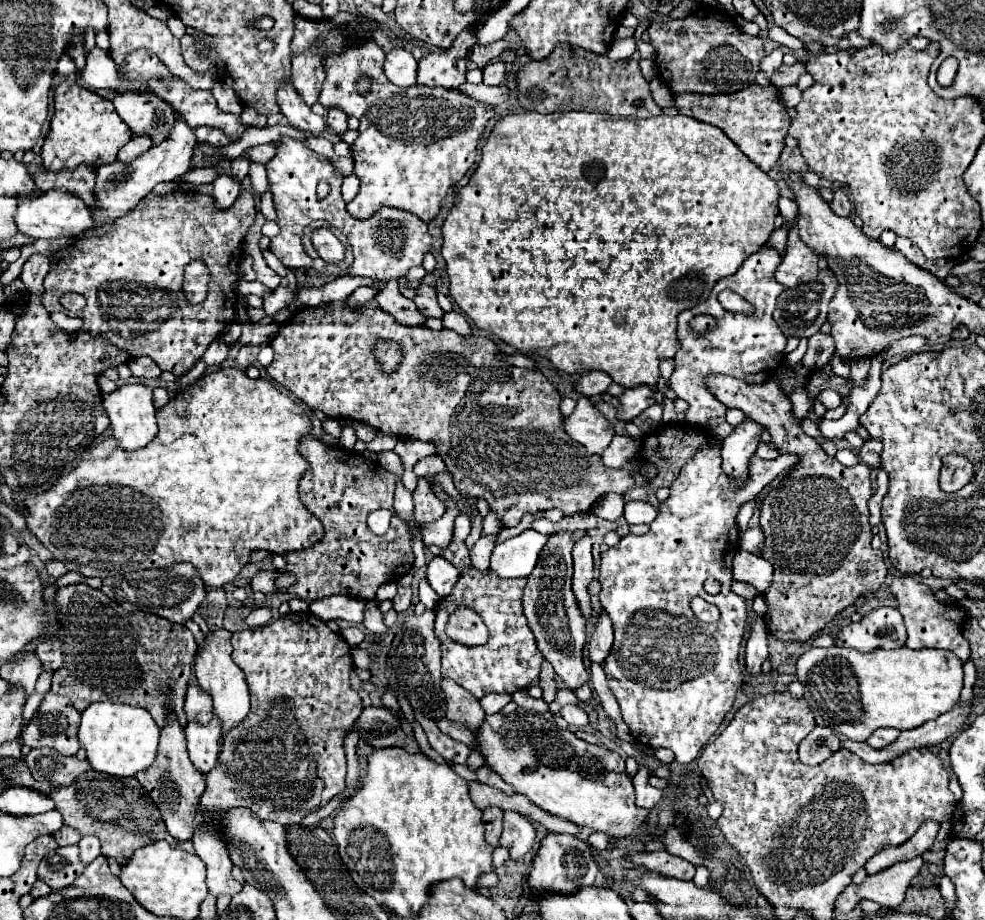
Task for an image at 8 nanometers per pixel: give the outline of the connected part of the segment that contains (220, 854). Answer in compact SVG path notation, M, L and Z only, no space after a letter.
M215 829L197 831L193 837L195 853L207 865L207 887L215 897L219 895L235 895L241 891L241 883L231 877L231 859L225 849L225 841L219 837Z

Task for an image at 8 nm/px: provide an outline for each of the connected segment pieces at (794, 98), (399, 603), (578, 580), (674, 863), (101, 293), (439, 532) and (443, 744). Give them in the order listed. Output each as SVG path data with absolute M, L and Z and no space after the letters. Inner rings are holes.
M786 86L777 93L777 98L785 107L796 107L801 99L801 90L796 86Z
M397 587L397 595L395 595L395 599L393 599L393 609L397 611L397 613L405 613L407 609L409 609L409 605L411 605L411 597L413 597L413 591L411 591L411 587Z
M587 535L573 547L573 595L585 619L589 619L593 611L587 591L591 579L593 579L593 555L591 555L591 537Z
M657 851L657 853L635 853L631 857L633 865L639 865L639 867L645 867L649 871L655 871L655 873L661 873L661 875L667 875L667 877L677 877L677 879L685 879L685 881L691 881L693 875L695 875L695 867L677 857L677 855L671 855L667 851Z
M241 191L239 197L235 199L235 203L233 203L229 209L217 209L217 207L213 205L213 197L207 197L207 195L201 195L201 205L199 205L199 207L187 207L187 205L159 205L159 203L149 203L149 205L145 205L145 207L137 205L137 209L133 209L133 213L129 213L129 217L117 219L115 225L113 225L113 229L111 229L109 233L105 233L103 237L77 239L73 245L69 245L69 247L57 251L57 253L51 257L51 269L49 269L47 277L45 277L43 305L45 305L45 309L47 309L49 313L53 313L53 311L65 311L65 313L69 313L69 311L61 305L61 297L63 297L65 293L81 293L81 295L87 299L87 305L85 305L85 309L81 309L81 311L77 311L77 313L73 313L73 315L85 321L83 327L85 327L87 333L93 333L93 337L101 335L101 337L109 339L109 341L111 341L113 345L117 345L119 349L125 349L131 357L143 357L143 355L151 357L151 359L161 367L161 371L171 371L171 373L175 373L175 375L185 375L185 373L203 357L203 353L207 351L207 347L209 347L215 339L223 337L223 335L229 331L231 323L233 323L235 317L237 317L237 309L235 309L235 305L237 305L235 285L237 285L237 281L239 281L239 263L241 263L241 257L243 257L243 239L245 239L249 227L255 223L255 217L257 217L255 195L253 195L251 191ZM195 259L203 261L203 263L209 267L209 271L211 271L209 293L207 293L205 301L203 301L203 303L197 303L197 305L189 303L187 297L185 297L185 291L183 291L185 265L187 265L189 261L195 261Z
M433 485L433 491L437 493L437 497L441 497L443 501L447 501L447 511L443 513L441 519L433 521L433 523L427 523L427 525L421 525L421 533L423 533L423 543L431 543L431 545L437 545L437 547L447 547L451 543L453 538L453 530L455 517L459 515L455 503L451 497L447 497L439 485Z
M415 713L415 719L417 719L419 725L423 727L429 745L431 745L447 763L467 765L467 757L469 757L469 753L471 753L471 749L469 749L467 745L463 745L463 743L451 739L449 735L441 733L439 727L437 727L433 721L425 719L421 713Z

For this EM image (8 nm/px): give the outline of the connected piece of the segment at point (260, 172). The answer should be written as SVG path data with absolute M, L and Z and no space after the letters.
M251 163L249 167L249 177L251 177L251 183L255 187L255 193L261 195L269 189L269 181L267 181L267 171L261 163Z

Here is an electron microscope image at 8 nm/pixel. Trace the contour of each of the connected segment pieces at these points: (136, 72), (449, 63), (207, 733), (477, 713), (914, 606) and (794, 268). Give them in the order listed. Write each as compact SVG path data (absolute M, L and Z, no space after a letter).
M137 49L137 51L133 51L133 53L127 57L125 67L119 69L119 73L121 73L123 77L127 77L129 81L137 81L137 83L135 83L135 91L147 91L147 89L149 89L149 91L157 93L161 99L165 99L165 101L173 107L173 111L181 113L181 115L187 119L187 123L189 123L191 129L195 129L197 125L211 125L211 127L223 129L223 131L225 131L229 137L233 137L233 139L239 139L241 133L245 131L245 125L241 123L241 119L239 119L237 115L223 113L223 111L217 107L211 91L195 91L195 89L191 89L191 87L189 87L187 83L183 83L179 77L173 77L173 75L165 69L165 65L161 65L161 61L159 61L151 51L147 51L147 49Z
M472 28L464 29L447 51L431 51L419 59L417 83L427 87L459 87L467 75L466 57L477 43Z
M211 719L207 725L199 725L191 721L185 727L187 735L187 749L191 763L199 773L209 773L217 765L219 755L219 737L221 737L221 723Z
M443 679L441 687L447 697L447 719L463 725L465 729L477 731L485 719L485 713L479 701L471 693L467 693L463 687L459 687L457 683L449 679Z
M897 575L889 585L889 593L897 599L897 609L905 613L907 621L907 643L909 649L947 649L955 653L963 663L969 659L969 641L963 637L963 625L969 619L969 613L957 603L941 603L935 599L933 591L921 583L915 575Z
M795 223L789 229L787 249L785 249L781 265L775 271L775 279L779 283L783 283L785 287L797 287L799 283L813 281L813 277L817 277L817 273L819 273L817 259L819 259L819 255L813 253L813 249L809 249L809 245L805 245L799 239L797 223Z

